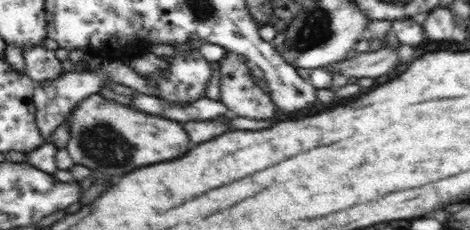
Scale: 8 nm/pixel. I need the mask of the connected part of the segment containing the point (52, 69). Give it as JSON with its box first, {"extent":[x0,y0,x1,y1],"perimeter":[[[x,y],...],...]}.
{"extent":[22,44,66,85],"perimeter":[[[41,44],[27,47],[22,56],[26,65],[25,73],[34,81],[35,85],[47,79],[57,79],[61,73],[66,72],[61,60],[55,56],[55,52]]]}

